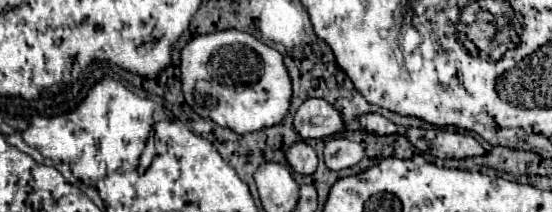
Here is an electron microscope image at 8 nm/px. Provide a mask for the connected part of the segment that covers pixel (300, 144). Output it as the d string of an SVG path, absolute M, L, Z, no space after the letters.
M298 139L294 145L286 151L286 161L292 167L292 171L302 175L312 175L318 167L317 153L302 139Z

